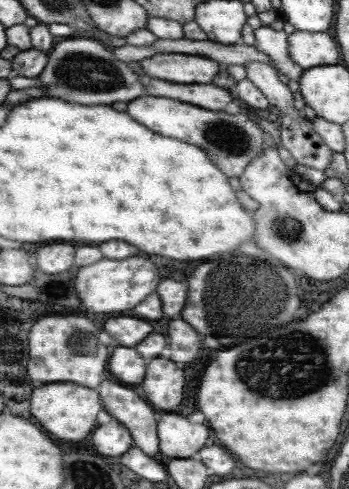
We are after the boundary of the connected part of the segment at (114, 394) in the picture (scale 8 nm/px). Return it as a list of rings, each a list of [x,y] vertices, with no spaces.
[[[112,380],[100,386],[105,408],[114,418],[124,423],[135,438],[136,448],[154,456],[159,452],[159,436],[156,436],[156,412],[134,390],[116,384]]]

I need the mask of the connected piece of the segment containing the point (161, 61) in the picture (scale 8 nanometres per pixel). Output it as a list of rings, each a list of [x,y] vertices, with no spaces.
[[[156,54],[140,62],[140,68],[156,80],[172,80],[176,84],[208,84],[218,74],[218,64],[200,56]]]

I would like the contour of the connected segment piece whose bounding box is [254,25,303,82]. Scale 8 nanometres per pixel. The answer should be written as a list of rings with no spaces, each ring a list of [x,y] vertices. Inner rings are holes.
[[[260,26],[254,30],[256,38],[254,46],[266,53],[274,62],[278,72],[288,76],[289,80],[300,80],[303,68],[290,58],[289,42],[283,30],[272,29],[269,26]]]

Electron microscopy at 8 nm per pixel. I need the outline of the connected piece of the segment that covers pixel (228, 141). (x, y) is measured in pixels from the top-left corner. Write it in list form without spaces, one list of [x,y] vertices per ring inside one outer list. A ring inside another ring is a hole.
[[[144,96],[130,104],[132,116],[140,120],[140,124],[148,124],[154,132],[160,132],[162,136],[172,136],[178,140],[186,140],[190,144],[204,149],[217,165],[232,180],[238,182],[248,164],[252,163],[263,152],[264,138],[258,123],[246,118],[246,112],[230,114],[224,111],[212,111],[203,109],[198,105],[184,104],[168,98],[156,98],[156,96]]]

